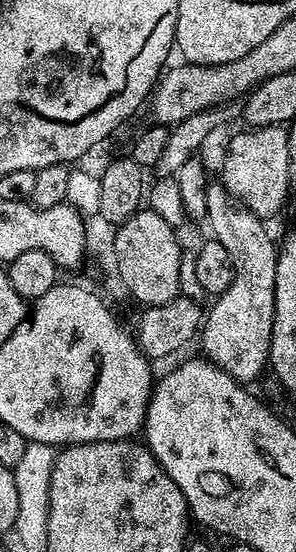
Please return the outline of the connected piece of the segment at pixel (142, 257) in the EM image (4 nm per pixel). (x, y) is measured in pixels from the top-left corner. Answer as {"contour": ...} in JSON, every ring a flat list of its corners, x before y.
{"contour":[[149,208,139,209,137,214,133,214,127,222,117,227,115,232,115,254,119,260,120,282,126,285,126,290,135,298,142,302,143,307,160,306,168,304,173,298,179,297,180,290,180,260,184,251,184,246,178,243,175,227,168,224,168,220,160,220,156,212]]}

